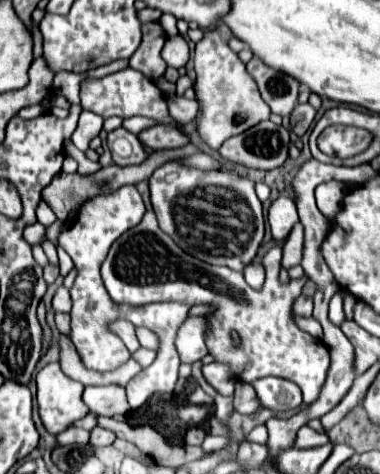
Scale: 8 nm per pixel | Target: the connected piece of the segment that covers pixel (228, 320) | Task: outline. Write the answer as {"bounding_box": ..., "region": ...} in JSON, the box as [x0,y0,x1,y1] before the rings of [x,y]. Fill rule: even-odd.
{"bounding_box":[102,211,330,405],"region":[[[146,211],[144,219],[136,227],[128,229],[110,247],[110,253],[102,263],[102,281],[108,295],[116,303],[148,305],[156,301],[182,301],[188,305],[216,305],[216,313],[208,317],[212,329],[206,339],[208,351],[216,357],[216,361],[228,363],[236,377],[246,383],[268,375],[288,379],[302,389],[304,403],[312,405],[328,377],[330,355],[320,339],[312,337],[296,325],[294,301],[300,297],[300,289],[306,279],[280,285],[280,261],[282,245],[274,245],[262,261],[266,268],[264,289],[252,291],[244,279],[238,279],[236,271],[204,263],[184,253],[172,241],[172,237],[160,229],[154,211]],[[232,329],[240,337],[238,345],[230,335]]]}

